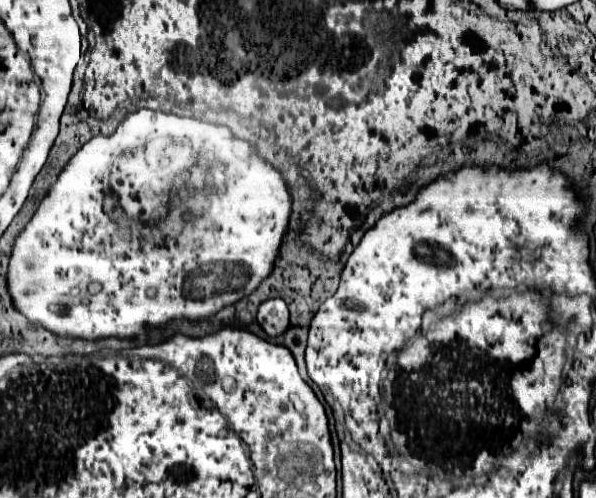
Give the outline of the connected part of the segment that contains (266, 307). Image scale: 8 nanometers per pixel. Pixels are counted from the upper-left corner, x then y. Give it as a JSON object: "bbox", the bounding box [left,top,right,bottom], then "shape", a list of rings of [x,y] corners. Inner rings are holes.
{"bbox":[257,299,289,337],"shape":[[[267,299],[257,309],[257,321],[269,337],[281,335],[289,325],[289,309],[283,299]]]}

